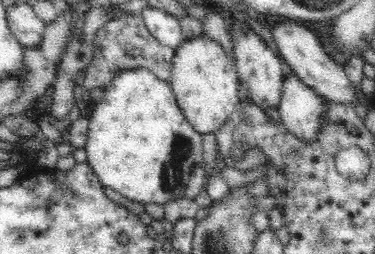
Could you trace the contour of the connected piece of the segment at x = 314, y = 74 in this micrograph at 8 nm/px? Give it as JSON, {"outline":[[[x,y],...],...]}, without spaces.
{"outline":[[[295,20],[273,24],[270,32],[277,44],[279,54],[285,63],[290,66],[290,70],[306,85],[309,86],[317,95],[325,97],[337,103],[354,103],[359,99],[352,86],[347,74],[344,72],[343,65],[337,64],[335,60],[323,48],[321,40],[305,26],[299,26]]]}

